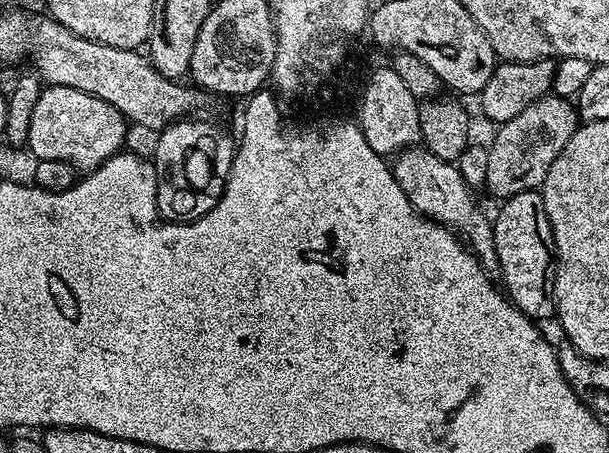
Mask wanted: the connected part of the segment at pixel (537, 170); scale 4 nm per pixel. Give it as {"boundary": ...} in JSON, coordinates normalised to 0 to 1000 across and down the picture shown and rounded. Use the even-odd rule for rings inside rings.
{"boundary":[[[895,210],[844,254],[833,272],[813,287],[814,305],[800,322],[805,360],[798,360],[796,419],[803,417],[819,439],[833,439],[852,426],[885,419],[897,386],[916,351],[916,342],[936,316],[949,283],[949,249],[938,221]]]}

